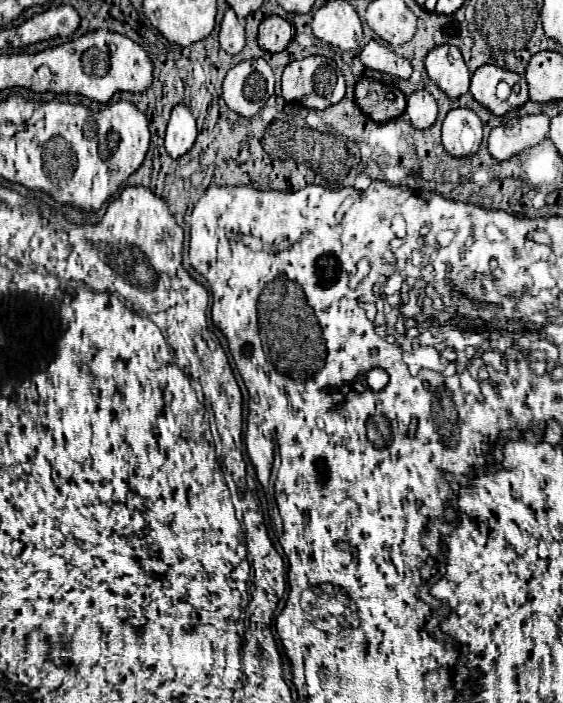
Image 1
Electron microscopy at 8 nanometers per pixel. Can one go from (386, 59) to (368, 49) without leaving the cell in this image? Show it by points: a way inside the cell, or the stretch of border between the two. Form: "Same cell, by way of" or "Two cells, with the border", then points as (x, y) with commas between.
Same cell, by way of (377, 52)

